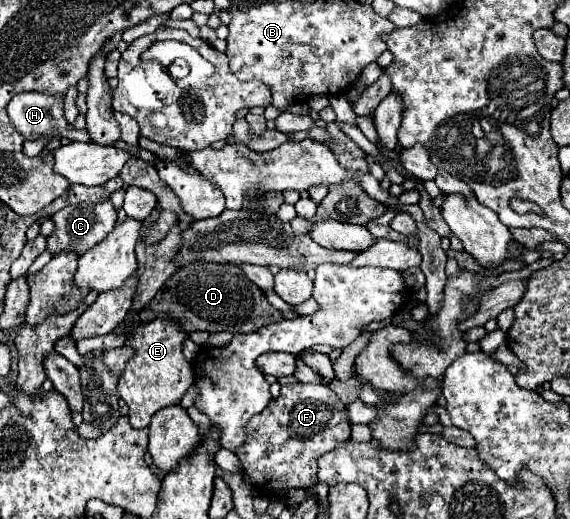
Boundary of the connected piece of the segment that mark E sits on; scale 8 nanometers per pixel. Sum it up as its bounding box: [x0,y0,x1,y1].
[117,318,193,428]

